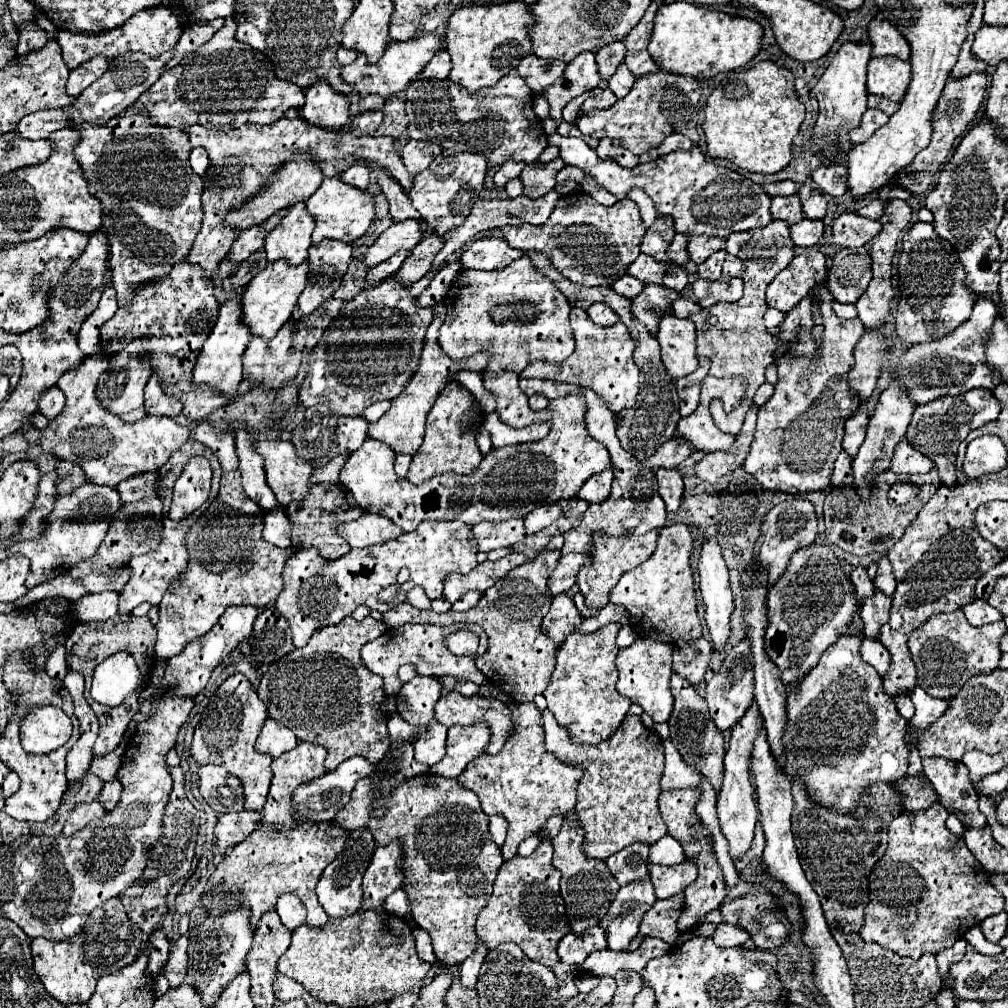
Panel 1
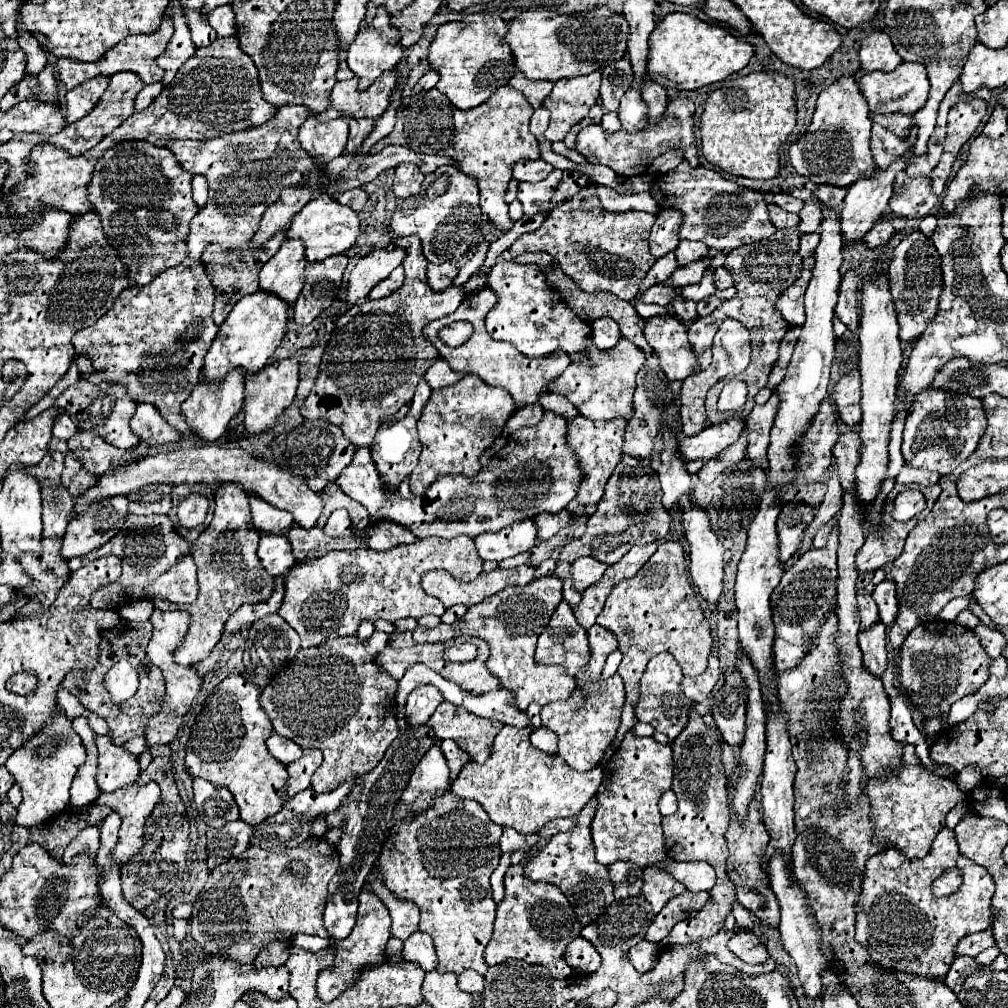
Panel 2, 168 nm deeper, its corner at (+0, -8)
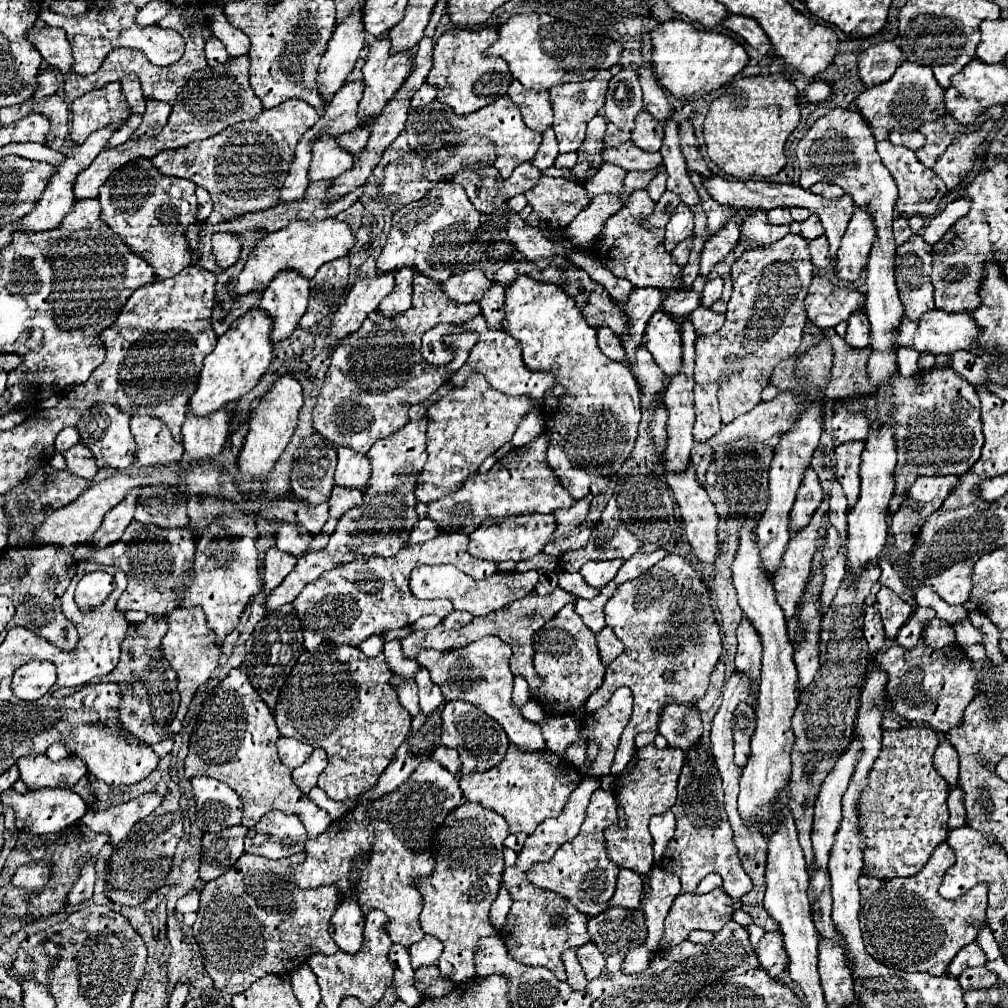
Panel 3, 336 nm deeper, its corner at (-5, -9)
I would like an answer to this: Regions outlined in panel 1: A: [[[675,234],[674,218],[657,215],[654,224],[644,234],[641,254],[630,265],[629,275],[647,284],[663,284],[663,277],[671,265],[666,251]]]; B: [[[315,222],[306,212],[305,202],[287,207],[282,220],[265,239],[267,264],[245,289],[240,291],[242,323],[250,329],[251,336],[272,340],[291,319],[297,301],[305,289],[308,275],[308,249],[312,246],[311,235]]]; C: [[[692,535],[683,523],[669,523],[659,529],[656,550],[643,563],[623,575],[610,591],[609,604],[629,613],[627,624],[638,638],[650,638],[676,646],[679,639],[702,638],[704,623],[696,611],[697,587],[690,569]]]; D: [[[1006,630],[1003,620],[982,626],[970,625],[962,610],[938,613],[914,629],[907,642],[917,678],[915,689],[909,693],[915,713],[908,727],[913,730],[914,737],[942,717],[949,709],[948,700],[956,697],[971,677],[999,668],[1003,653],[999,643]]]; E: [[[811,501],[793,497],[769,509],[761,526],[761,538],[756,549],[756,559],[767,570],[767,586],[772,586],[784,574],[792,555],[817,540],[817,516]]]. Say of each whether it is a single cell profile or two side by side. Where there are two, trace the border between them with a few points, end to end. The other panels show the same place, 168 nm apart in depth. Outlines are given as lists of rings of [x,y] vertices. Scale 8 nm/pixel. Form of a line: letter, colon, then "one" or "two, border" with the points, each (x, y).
A: two, border (641, 253), (650, 254), (657, 260), (668, 262)
B: two, border (306, 260), (293, 266), (284, 259), (267, 263)
C: one
D: two, border (917, 685), (932, 697), (942, 698), (947, 701)
E: one

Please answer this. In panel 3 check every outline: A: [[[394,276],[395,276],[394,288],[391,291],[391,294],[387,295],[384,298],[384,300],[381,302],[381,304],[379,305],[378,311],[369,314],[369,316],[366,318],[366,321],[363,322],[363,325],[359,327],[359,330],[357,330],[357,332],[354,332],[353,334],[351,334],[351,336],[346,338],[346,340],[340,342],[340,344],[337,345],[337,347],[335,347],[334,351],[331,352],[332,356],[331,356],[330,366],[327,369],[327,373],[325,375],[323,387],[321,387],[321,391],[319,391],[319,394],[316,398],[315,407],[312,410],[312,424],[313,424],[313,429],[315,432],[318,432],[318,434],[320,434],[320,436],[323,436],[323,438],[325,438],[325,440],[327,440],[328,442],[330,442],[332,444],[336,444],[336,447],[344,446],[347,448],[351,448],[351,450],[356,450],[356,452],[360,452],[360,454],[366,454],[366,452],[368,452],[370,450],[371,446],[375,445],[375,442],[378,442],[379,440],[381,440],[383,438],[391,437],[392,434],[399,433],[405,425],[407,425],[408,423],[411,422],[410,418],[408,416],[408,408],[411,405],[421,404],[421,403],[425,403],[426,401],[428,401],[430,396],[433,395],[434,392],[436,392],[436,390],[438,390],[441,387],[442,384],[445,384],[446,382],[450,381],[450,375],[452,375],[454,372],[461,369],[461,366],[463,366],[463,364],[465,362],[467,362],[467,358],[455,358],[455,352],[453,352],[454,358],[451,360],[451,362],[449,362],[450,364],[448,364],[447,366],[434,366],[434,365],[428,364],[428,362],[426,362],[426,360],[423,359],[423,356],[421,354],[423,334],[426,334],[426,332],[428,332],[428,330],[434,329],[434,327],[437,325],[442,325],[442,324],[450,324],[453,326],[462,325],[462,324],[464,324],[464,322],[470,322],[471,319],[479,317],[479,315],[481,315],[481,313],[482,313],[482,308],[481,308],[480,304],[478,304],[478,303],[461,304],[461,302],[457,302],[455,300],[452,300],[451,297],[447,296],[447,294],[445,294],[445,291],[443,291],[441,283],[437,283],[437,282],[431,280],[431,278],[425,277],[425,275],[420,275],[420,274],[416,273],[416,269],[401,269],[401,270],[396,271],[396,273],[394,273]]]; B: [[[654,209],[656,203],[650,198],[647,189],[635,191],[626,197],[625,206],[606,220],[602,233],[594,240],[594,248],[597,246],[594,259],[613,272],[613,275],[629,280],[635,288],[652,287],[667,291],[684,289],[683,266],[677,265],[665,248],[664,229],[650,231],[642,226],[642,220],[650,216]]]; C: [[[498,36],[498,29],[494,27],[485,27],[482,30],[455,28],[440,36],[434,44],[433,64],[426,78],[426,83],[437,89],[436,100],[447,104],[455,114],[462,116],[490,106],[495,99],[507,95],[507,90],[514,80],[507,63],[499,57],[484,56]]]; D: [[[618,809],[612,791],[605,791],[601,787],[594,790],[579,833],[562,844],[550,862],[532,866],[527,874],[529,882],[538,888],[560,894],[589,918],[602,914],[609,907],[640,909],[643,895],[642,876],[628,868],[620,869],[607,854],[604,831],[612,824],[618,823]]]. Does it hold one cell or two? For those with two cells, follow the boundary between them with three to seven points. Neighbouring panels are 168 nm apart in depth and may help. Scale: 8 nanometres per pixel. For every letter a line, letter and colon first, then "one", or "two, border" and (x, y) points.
A: two, border (412, 269), (413, 281), (410, 307), (405, 312), (393, 317), (385, 317), (377, 311)
B: one
C: one
D: two, border (620, 869), (616, 876), (614, 892), (608, 900), (609, 906)

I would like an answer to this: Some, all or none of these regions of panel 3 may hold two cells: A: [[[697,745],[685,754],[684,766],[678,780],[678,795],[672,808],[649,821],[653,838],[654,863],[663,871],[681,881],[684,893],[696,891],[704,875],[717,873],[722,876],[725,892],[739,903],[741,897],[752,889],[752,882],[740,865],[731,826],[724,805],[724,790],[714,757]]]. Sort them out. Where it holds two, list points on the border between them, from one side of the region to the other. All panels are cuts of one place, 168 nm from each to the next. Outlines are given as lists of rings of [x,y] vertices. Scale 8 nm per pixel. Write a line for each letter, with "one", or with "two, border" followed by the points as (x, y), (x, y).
A: two, border (671, 809), (670, 811), (675, 818), (675, 827), (673, 835), (662, 851), (659, 863)

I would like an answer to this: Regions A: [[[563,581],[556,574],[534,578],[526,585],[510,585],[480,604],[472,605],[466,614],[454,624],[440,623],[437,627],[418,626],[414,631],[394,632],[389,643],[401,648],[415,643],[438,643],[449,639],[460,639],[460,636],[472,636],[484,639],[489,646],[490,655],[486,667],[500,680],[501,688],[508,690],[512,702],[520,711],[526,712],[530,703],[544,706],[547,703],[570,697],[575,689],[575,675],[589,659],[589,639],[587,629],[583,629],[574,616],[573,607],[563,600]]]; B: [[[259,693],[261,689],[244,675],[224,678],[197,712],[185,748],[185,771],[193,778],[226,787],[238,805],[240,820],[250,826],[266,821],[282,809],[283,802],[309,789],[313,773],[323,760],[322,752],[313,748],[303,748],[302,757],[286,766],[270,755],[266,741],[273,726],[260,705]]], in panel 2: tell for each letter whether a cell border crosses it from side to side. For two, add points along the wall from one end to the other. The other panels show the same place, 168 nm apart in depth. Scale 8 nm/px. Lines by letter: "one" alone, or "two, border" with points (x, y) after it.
A: two, border (562, 599), (537, 637), (534, 657), (544, 664), (560, 664), (574, 676)
B: two, border (286, 766), (286, 779), (281, 797), (283, 801)

